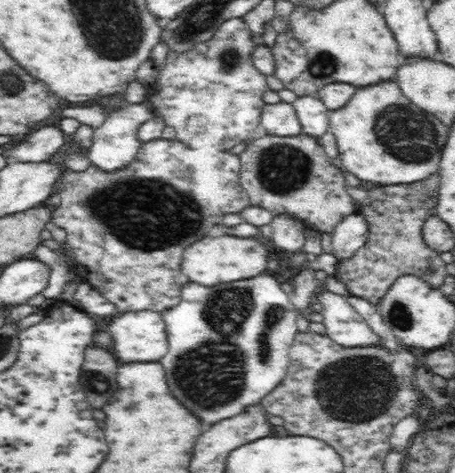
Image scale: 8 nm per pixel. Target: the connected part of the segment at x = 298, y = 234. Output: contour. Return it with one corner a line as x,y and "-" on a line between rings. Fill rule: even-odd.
279,213
273,215
270,225
272,227
270,244
274,251
293,255
301,250
305,240
305,225
301,220
289,214

